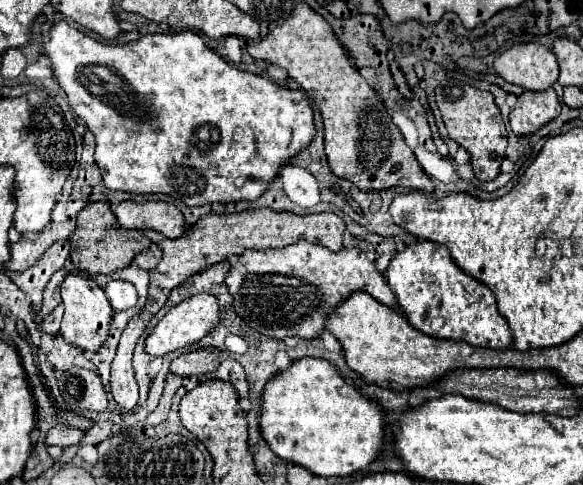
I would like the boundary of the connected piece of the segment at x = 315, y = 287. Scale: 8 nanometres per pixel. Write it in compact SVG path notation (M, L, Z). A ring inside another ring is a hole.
M297 242L281 250L245 250L229 270L225 282L235 298L235 312L253 330L273 340L283 340L287 336L305 340L319 338L329 314L357 290L369 292L375 300L403 314L387 280L359 248L331 252L319 244Z

